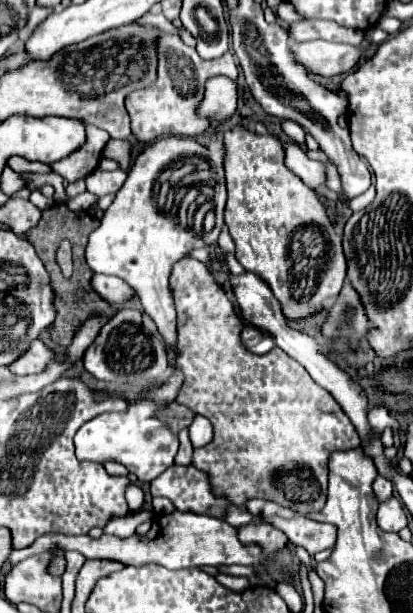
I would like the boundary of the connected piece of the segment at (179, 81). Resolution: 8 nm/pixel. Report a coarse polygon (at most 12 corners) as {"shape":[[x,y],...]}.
{"shape":[[162,33],[158,81],[126,95],[134,137],[196,137],[206,81],[238,81],[230,51],[204,61]]}

